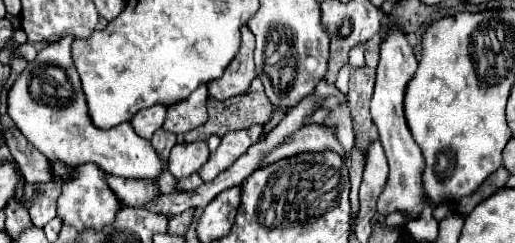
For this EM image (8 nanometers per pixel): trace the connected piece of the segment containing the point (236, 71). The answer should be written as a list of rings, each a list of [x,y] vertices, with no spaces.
[[[241,27],[241,47],[235,59],[225,69],[223,77],[215,79],[215,83],[209,83],[209,97],[215,97],[217,101],[225,101],[229,97],[235,97],[251,85],[255,77],[255,63],[253,63],[253,49],[255,39],[247,27]]]

